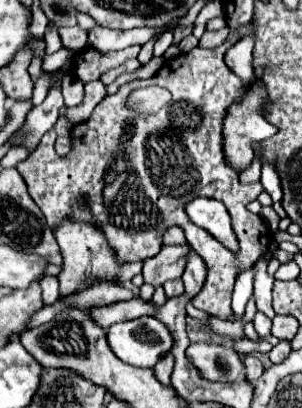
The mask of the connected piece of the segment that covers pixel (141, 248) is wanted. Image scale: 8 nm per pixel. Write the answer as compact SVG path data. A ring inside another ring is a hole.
M231 33L229 41L221 47L195 47L169 61L169 65L165 63L153 77L121 85L115 95L105 97L105 101L95 107L85 123L73 129L73 133L97 133L97 137L71 137L71 153L59 157L53 149L57 135L55 131L49 131L41 139L41 145L17 165L29 187L29 195L51 229L57 229L65 219L93 223L109 241L117 263L131 263L157 255L163 233L169 227L181 227L187 243L207 265L207 281L193 298L193 305L229 321L235 319L231 293L237 271L255 265L255 261L269 249L265 241L271 239L265 219L247 209L247 203L257 199L263 191L261 183L241 185L239 173L225 163L221 149L221 121L225 111L233 101L239 101L247 89L247 83L243 83L223 61L225 51L233 43ZM147 85L169 89L173 95L171 103L149 117L127 111L125 99L131 89ZM85 195L89 197L89 207L79 209L77 199ZM197 195L217 199L227 207L241 247L237 255L229 253L229 249L225 249L211 233L193 225L187 217L185 205Z

